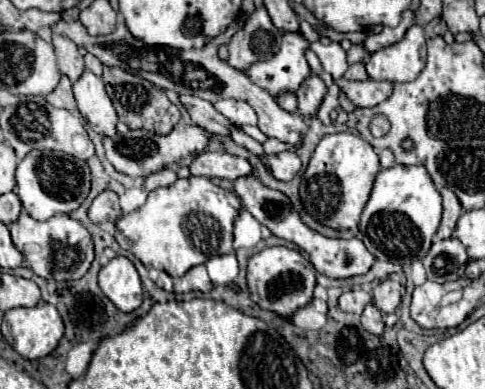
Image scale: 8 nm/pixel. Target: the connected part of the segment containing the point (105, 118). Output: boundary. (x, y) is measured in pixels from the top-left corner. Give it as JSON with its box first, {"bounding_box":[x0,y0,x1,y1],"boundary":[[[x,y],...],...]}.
{"bounding_box":[73,71,117,137],"boundary":[[[85,71],[77,83],[73,83],[79,113],[93,131],[103,137],[117,133],[117,111],[105,91],[105,85],[91,71]]]}

